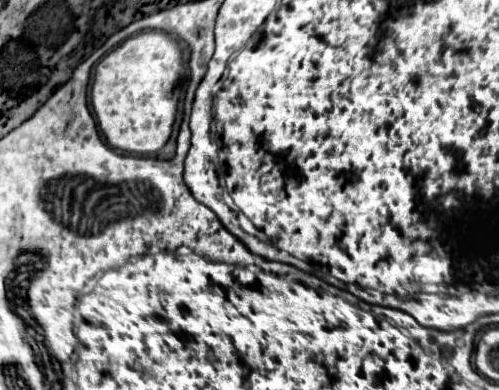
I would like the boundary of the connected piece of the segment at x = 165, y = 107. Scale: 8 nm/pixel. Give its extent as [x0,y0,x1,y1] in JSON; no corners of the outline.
[91,31,183,155]

